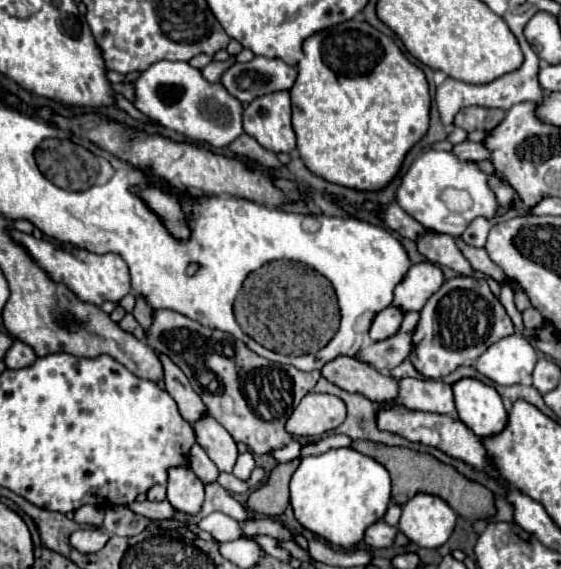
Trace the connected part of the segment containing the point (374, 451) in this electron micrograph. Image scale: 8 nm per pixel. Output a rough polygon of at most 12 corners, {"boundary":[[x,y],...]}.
{"boundary":[[354,440],[380,462],[392,502],[440,496],[466,518],[494,516],[492,494],[430,454]]}

